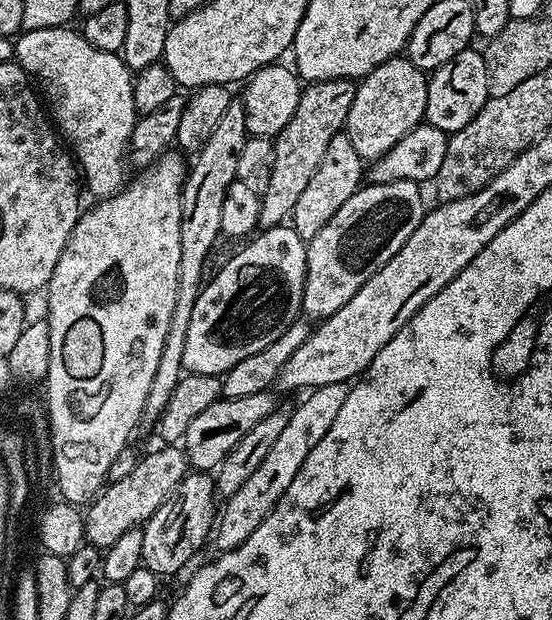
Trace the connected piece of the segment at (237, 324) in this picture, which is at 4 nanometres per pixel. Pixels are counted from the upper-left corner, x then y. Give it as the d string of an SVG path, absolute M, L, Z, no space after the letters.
M279 226L261 229L242 246L239 252L237 249L231 255L228 266L224 266L224 270L220 270L216 278L205 281L196 298L196 306L192 306L192 322L188 326L188 338L184 342L182 363L186 372L222 376L232 370L236 362L248 358L248 354L256 354L264 350L264 346L276 342L276 338L280 338L280 334L284 334L284 330L288 330L288 326L299 319L302 295L305 294L307 241L300 238L293 226Z

